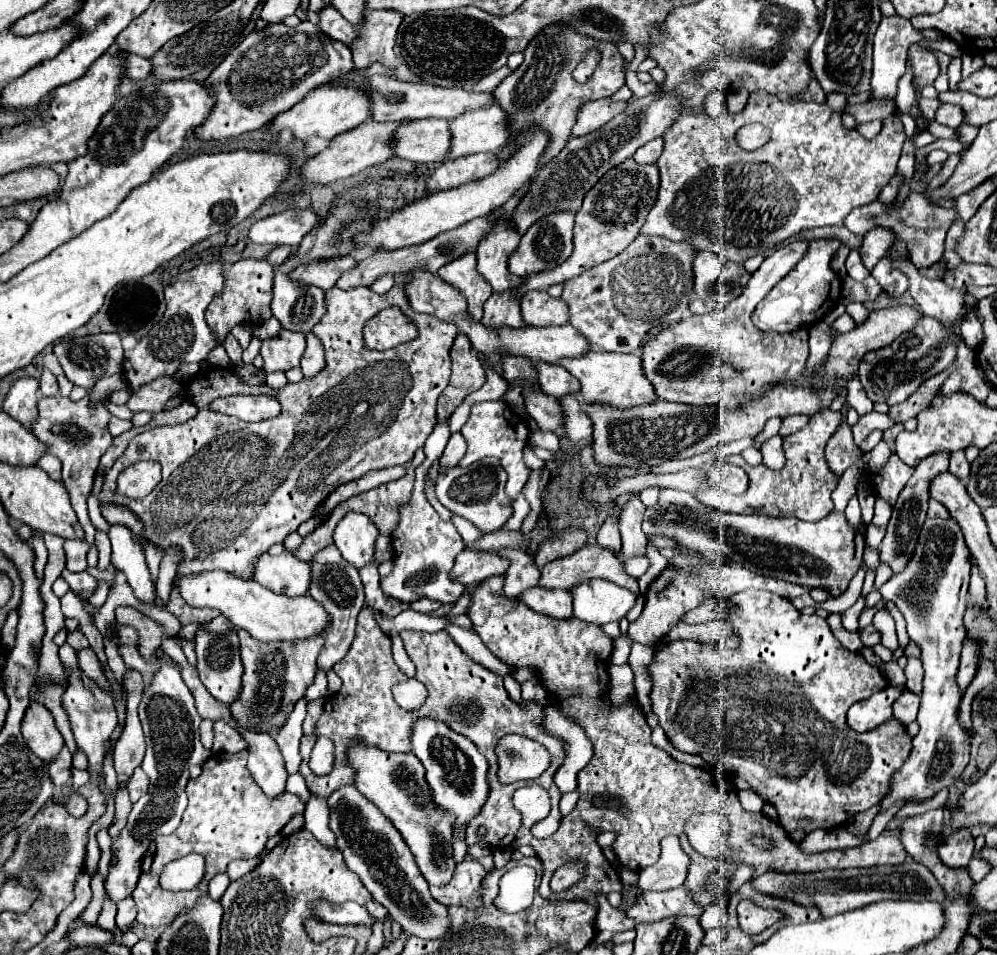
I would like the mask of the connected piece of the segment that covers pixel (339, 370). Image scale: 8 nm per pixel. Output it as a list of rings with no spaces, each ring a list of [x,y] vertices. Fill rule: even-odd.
[[[402,282],[394,284],[392,290],[382,296],[374,294],[366,286],[356,286],[350,290],[332,288],[326,290],[324,296],[326,314],[312,328],[312,334],[318,336],[326,354],[326,368],[318,372],[318,376],[304,378],[296,384],[286,384],[286,388],[282,390],[274,390],[266,384],[250,388],[240,380],[234,370],[212,368],[196,374],[190,382],[184,384],[178,380],[158,378],[152,384],[140,388],[138,392],[132,392],[126,406],[134,412],[162,412],[162,406],[176,390],[180,390],[186,400],[192,402],[199,410],[186,424],[156,427],[134,436],[124,454],[104,474],[104,484],[98,494],[100,502],[128,506],[146,524],[142,532],[144,538],[156,542],[164,550],[168,546],[180,546],[184,560],[178,572],[196,574],[204,570],[222,568],[244,580],[250,580],[254,560],[272,544],[282,542],[302,522],[314,518],[332,490],[356,478],[362,478],[370,470],[410,462],[416,448],[424,446],[434,424],[438,422],[436,398],[442,394],[450,378],[450,346],[454,342],[454,336],[458,334],[458,328],[430,314],[414,312],[406,300]],[[390,306],[398,307],[409,319],[414,320],[420,336],[408,342],[406,348],[396,348],[396,352],[368,350],[362,340],[362,326],[366,324],[366,320],[374,318],[382,308]],[[232,392],[244,396],[272,396],[280,402],[282,410],[276,418],[270,418],[268,422],[244,422],[210,410],[211,402],[216,398],[232,396]],[[138,444],[144,444],[146,452],[138,452]],[[142,460],[160,462],[162,480],[146,498],[130,500],[116,492],[117,478],[126,467]]]

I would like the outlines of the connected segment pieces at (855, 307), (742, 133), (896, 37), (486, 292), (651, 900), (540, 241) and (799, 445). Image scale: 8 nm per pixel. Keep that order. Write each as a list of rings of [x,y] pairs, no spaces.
[[[850,302],[850,304],[846,304],[846,312],[856,320],[856,324],[860,324],[860,322],[864,322],[864,318],[870,314],[868,312],[868,308],[864,306],[864,304],[856,304],[856,302]]]
[[[746,124],[738,130],[738,144],[742,150],[756,150],[762,148],[770,140],[770,130],[762,128],[762,124]]]
[[[890,16],[890,18],[882,18],[880,26],[874,34],[874,68],[872,68],[872,96],[876,98],[886,98],[886,96],[896,96],[896,84],[900,80],[900,76],[906,70],[906,56],[908,56],[908,48],[910,44],[916,44],[928,49],[941,51],[952,58],[961,56],[962,48],[949,38],[944,37],[941,41],[930,42],[926,40],[918,30],[912,28],[910,20],[902,18],[902,16]]]
[[[466,252],[460,260],[444,264],[438,270],[438,276],[448,284],[456,286],[468,302],[468,312],[474,320],[482,318],[482,304],[490,298],[492,288],[482,280],[482,274],[476,270],[476,252]]]
[[[684,886],[664,892],[638,892],[636,906],[626,916],[636,924],[658,922],[669,917],[700,917],[703,909],[694,901],[691,892]]]
[[[554,212],[550,216],[544,216],[536,224],[532,224],[526,230],[526,234],[522,236],[518,250],[508,260],[510,272],[518,274],[518,276],[526,276],[526,274],[550,270],[550,268],[556,268],[558,264],[562,264],[562,260],[566,260],[572,254],[574,218],[576,218],[576,212]]]
[[[824,408],[820,412],[816,412],[810,422],[784,438],[784,452],[786,452],[786,466],[778,472],[768,470],[766,466],[750,466],[746,464],[746,460],[740,456],[740,468],[744,468],[744,472],[748,474],[750,482],[744,494],[732,496],[732,494],[718,494],[712,490],[706,492],[694,492],[694,496],[716,510],[722,512],[738,512],[738,514],[768,514],[768,516],[794,516],[806,522],[816,522],[822,520],[826,514],[830,514],[834,510],[832,504],[832,490],[838,484],[838,478],[830,472],[826,458],[824,458],[824,448],[826,442],[832,438],[832,434],[836,432],[836,428],[842,422],[842,414],[840,412],[832,412],[830,408]]]

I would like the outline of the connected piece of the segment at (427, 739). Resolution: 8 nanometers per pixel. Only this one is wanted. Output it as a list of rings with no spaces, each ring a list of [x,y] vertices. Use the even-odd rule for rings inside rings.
[[[424,718],[414,724],[412,752],[426,768],[426,782],[432,790],[434,804],[438,804],[438,808],[442,808],[444,812],[454,814],[454,838],[456,838],[456,832],[460,828],[466,828],[470,820],[478,816],[482,804],[486,804],[486,796],[490,792],[490,786],[486,784],[486,772],[488,772],[486,758],[468,738],[452,732],[446,724],[432,718]]]

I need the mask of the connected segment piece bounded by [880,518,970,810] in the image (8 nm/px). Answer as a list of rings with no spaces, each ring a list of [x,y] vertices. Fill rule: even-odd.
[[[926,518],[918,548],[914,548],[914,556],[910,558],[910,564],[906,564],[906,570],[894,574],[880,586],[882,598],[894,602],[902,612],[910,642],[920,648],[924,666],[924,690],[920,694],[918,710],[920,732],[914,736],[910,758],[892,776],[892,790],[882,800],[882,810],[890,808],[900,798],[906,798],[908,802],[932,798],[938,790],[960,778],[970,762],[970,736],[966,736],[966,728],[958,724],[962,690],[956,682],[960,652],[966,640],[963,618],[968,604],[969,580],[970,550],[956,520]]]

